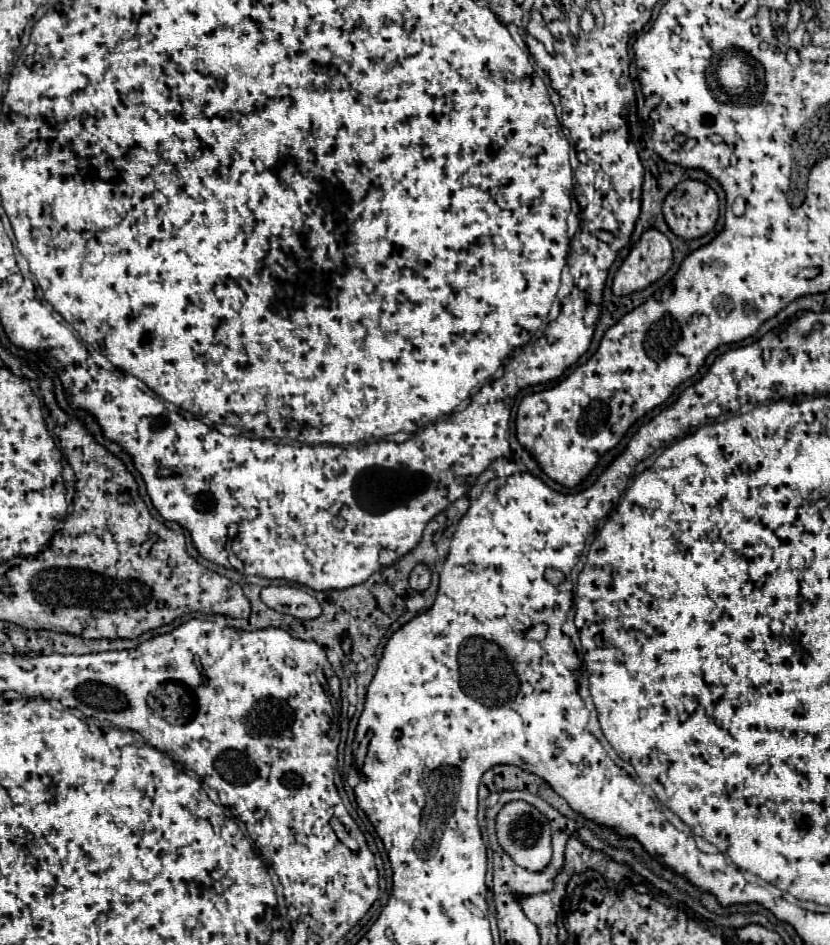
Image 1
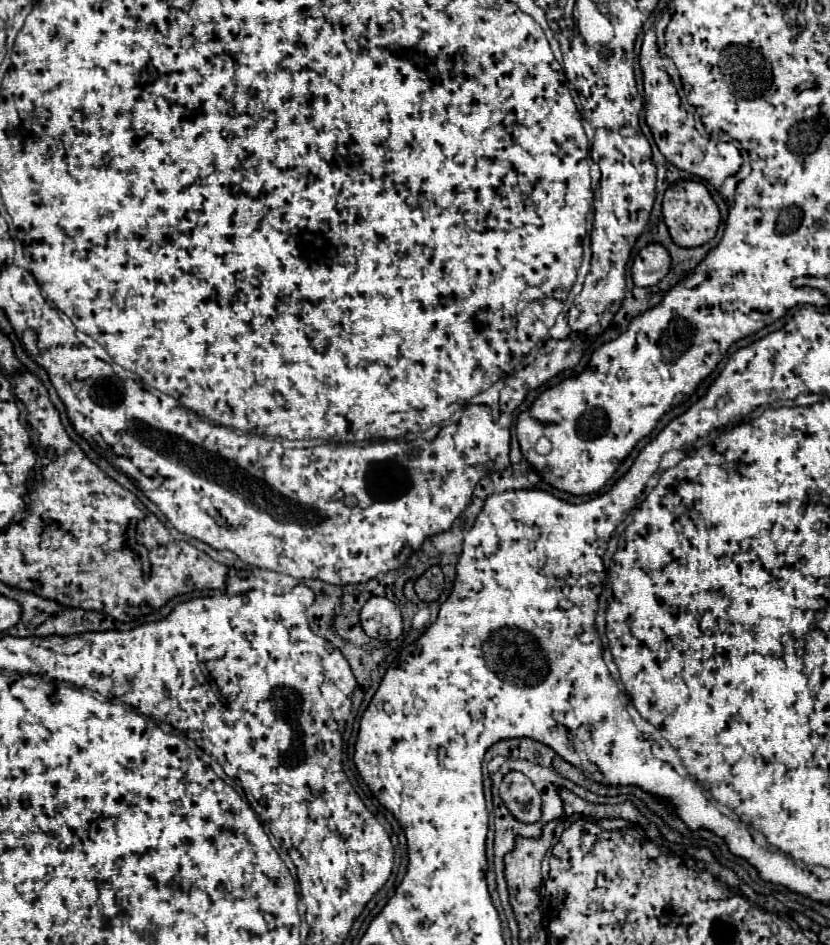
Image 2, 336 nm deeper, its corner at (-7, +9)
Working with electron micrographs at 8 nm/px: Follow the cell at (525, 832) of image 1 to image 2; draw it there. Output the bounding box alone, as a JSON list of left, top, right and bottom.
[500,772,542,822]

